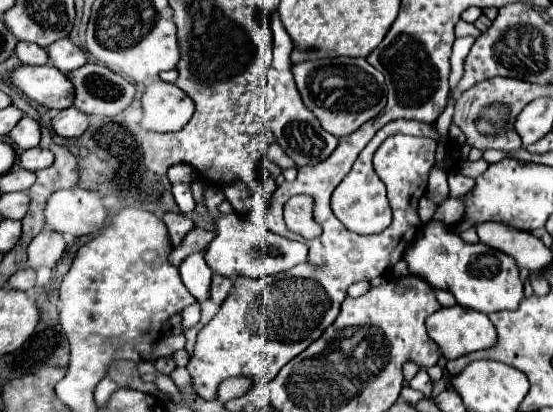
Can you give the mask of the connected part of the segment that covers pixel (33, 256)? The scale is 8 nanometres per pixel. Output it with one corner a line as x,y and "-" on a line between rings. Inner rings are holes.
40,232
38,236
34,236
34,240
28,246
28,264
36,270
40,266
46,268
54,268
58,264
58,260
62,258
62,252
66,248
66,242
62,238
62,234
58,232

